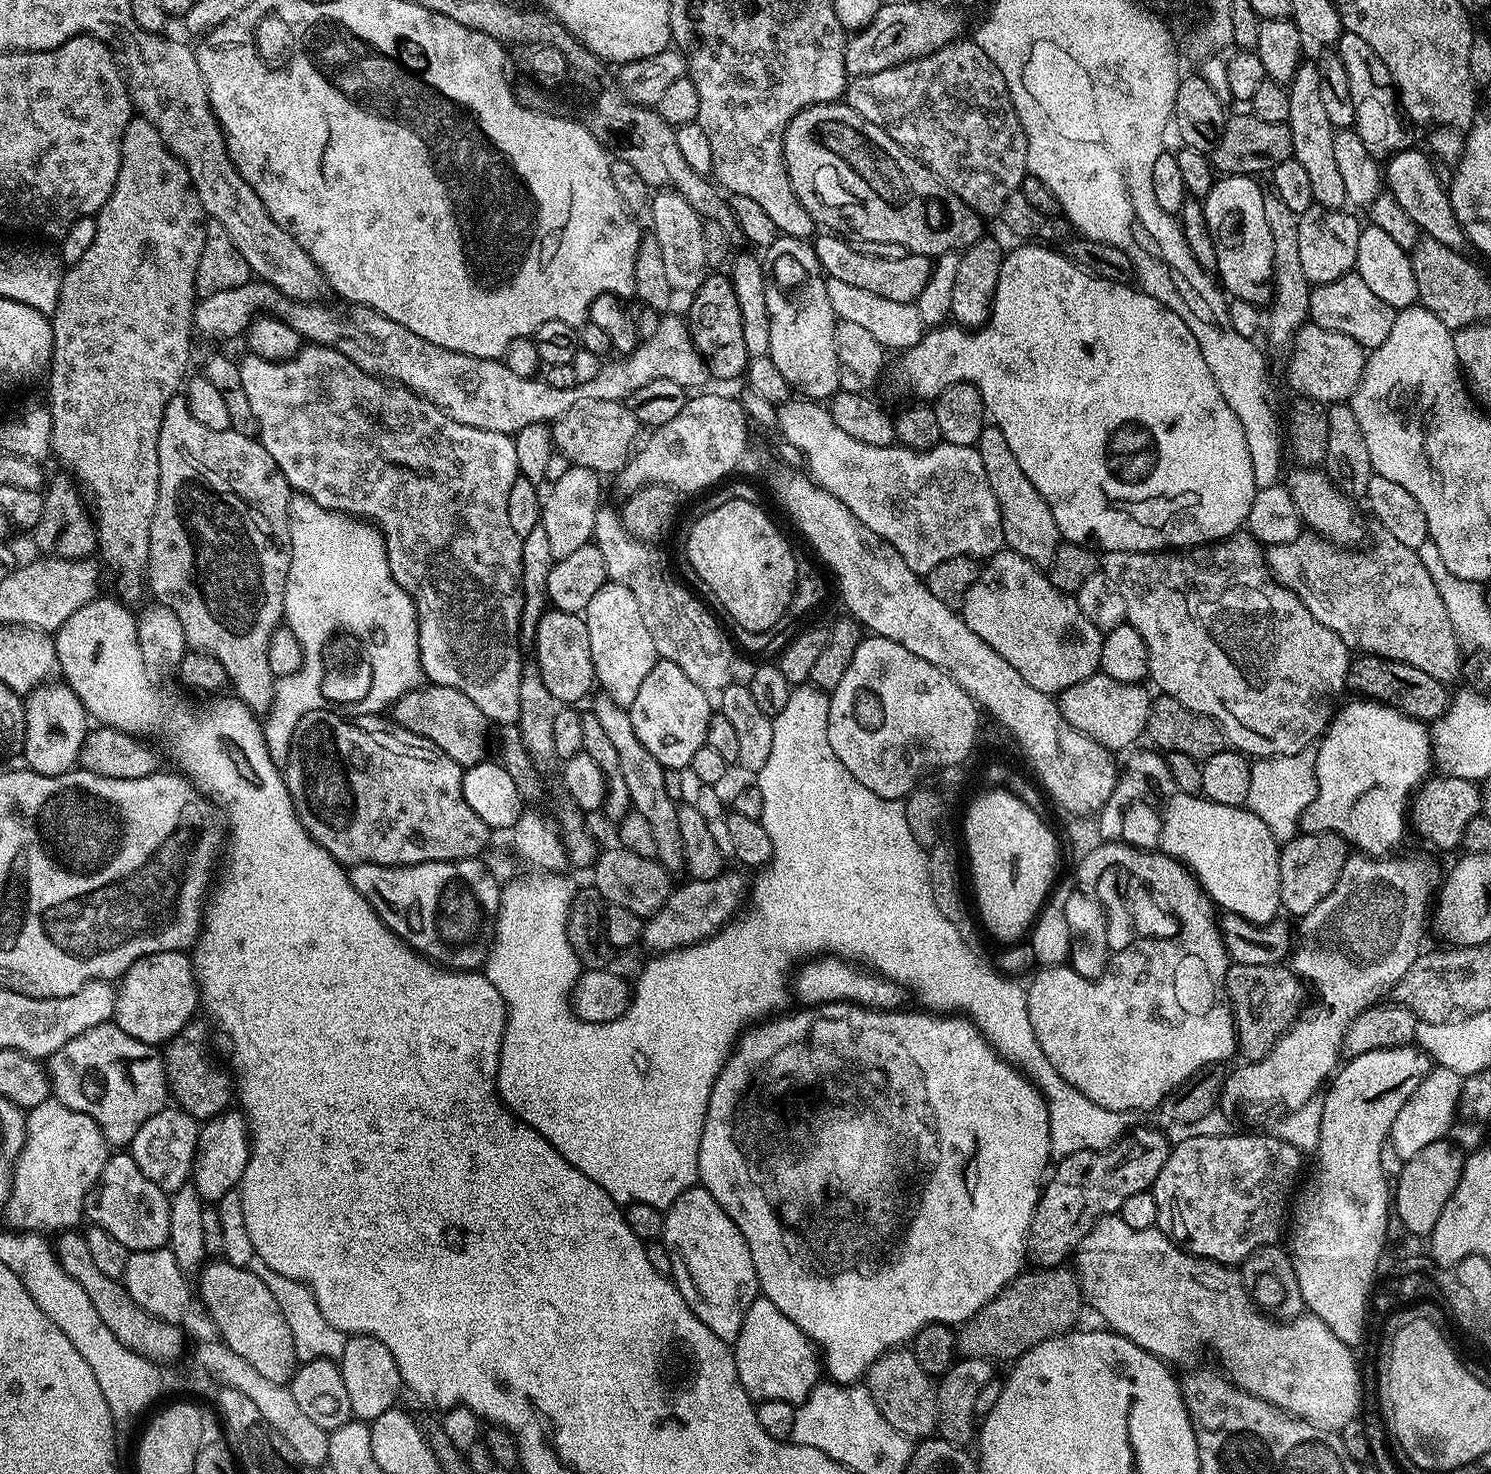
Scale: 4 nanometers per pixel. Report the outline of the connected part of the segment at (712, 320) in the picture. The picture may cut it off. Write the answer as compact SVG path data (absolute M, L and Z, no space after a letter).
M709 274L704 277L702 286L691 293L692 305L686 311L688 333L692 337L692 345L696 348L699 359L708 367L708 372L716 380L732 380L735 376L743 377L750 359L746 350L746 338L742 338L742 314L738 310L737 298L734 294L731 279L727 275Z

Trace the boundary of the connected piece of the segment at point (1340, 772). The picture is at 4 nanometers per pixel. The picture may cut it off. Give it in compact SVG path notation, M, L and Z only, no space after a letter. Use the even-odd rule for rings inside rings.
M1356 698L1353 704L1339 709L1324 730L1316 748L1316 797L1300 816L1305 833L1327 830L1337 832L1361 853L1379 858L1404 836L1404 811L1409 811L1408 795L1429 779L1434 768L1434 741L1421 721L1385 706L1379 700Z

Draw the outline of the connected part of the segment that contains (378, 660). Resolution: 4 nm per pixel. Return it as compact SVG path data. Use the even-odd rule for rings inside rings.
M289 495L292 565L284 591L284 620L304 647L304 666L295 678L287 681L289 694L300 700L308 696L312 708L331 709L332 700L340 700L339 707L349 717L360 718L356 716L368 716L394 705L421 683L422 673L416 607L390 574L384 537L373 527L359 528L351 522L337 512L318 506L308 496Z

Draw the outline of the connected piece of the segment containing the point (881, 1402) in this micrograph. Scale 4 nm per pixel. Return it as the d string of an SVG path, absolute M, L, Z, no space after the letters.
M893 1350L880 1356L866 1373L866 1387L882 1418L886 1418L886 1422L902 1435L919 1442L939 1429L940 1407L933 1381L918 1365L913 1351Z

